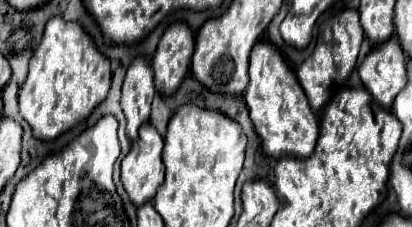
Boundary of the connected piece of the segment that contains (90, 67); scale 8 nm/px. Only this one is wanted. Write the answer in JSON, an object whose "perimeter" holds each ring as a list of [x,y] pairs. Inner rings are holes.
{"perimeter":[[[53,17],[47,21],[43,39],[29,61],[29,75],[19,89],[19,109],[23,119],[31,125],[33,135],[41,141],[49,141],[59,137],[67,129],[75,127],[83,119],[87,119],[91,111],[107,97],[109,87],[111,87],[109,59],[97,49],[91,35],[77,21],[65,21],[63,17]]]}

